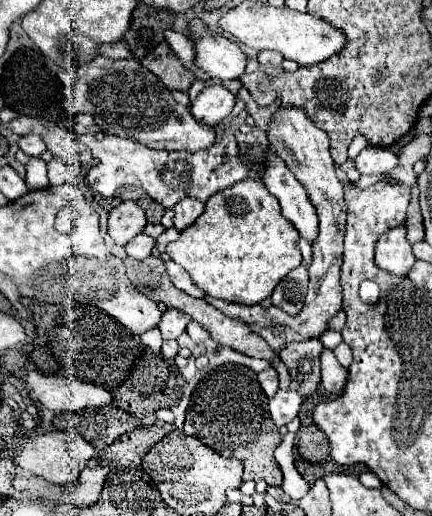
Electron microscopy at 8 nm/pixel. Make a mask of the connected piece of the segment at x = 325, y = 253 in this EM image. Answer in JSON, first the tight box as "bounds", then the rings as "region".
{"bounds":[264,106,346,338],"region":[[[280,106],[270,120],[266,138],[268,138],[268,146],[272,146],[272,152],[286,162],[286,166],[294,172],[296,180],[306,188],[308,200],[314,204],[318,220],[320,220],[320,234],[312,248],[314,258],[308,270],[310,284],[308,284],[308,296],[306,296],[302,312],[296,316],[288,316],[286,312],[280,312],[278,308],[270,306],[270,308],[264,308],[264,314],[272,328],[282,324],[286,328],[298,330],[304,338],[320,338],[328,330],[328,320],[332,320],[342,306],[342,288],[338,284],[338,278],[340,278],[340,266],[342,266],[346,204],[342,198],[344,194],[342,184],[336,178],[336,172],[334,172],[336,168],[328,152],[330,138],[298,106]]]}

